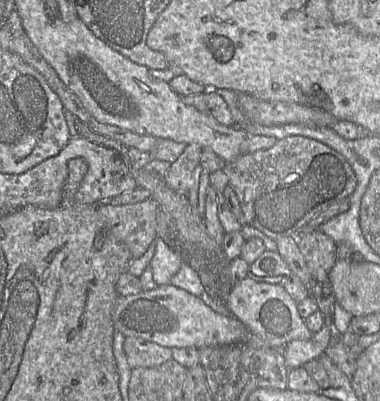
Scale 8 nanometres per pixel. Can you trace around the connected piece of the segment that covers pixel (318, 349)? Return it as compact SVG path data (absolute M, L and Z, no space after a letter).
M324 317L322 328L309 340L294 340L283 348L283 356L288 369L303 367L307 362L319 358L330 345L336 334L331 317Z

